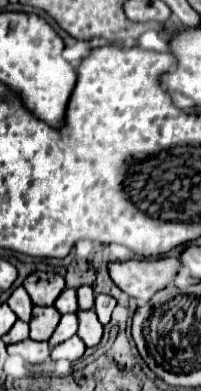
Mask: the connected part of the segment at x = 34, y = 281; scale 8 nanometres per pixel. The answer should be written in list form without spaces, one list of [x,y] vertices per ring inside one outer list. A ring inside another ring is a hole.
[[[33,272],[23,282],[25,290],[29,292],[33,304],[37,306],[53,306],[53,302],[59,298],[59,294],[65,290],[63,276],[55,272]]]

